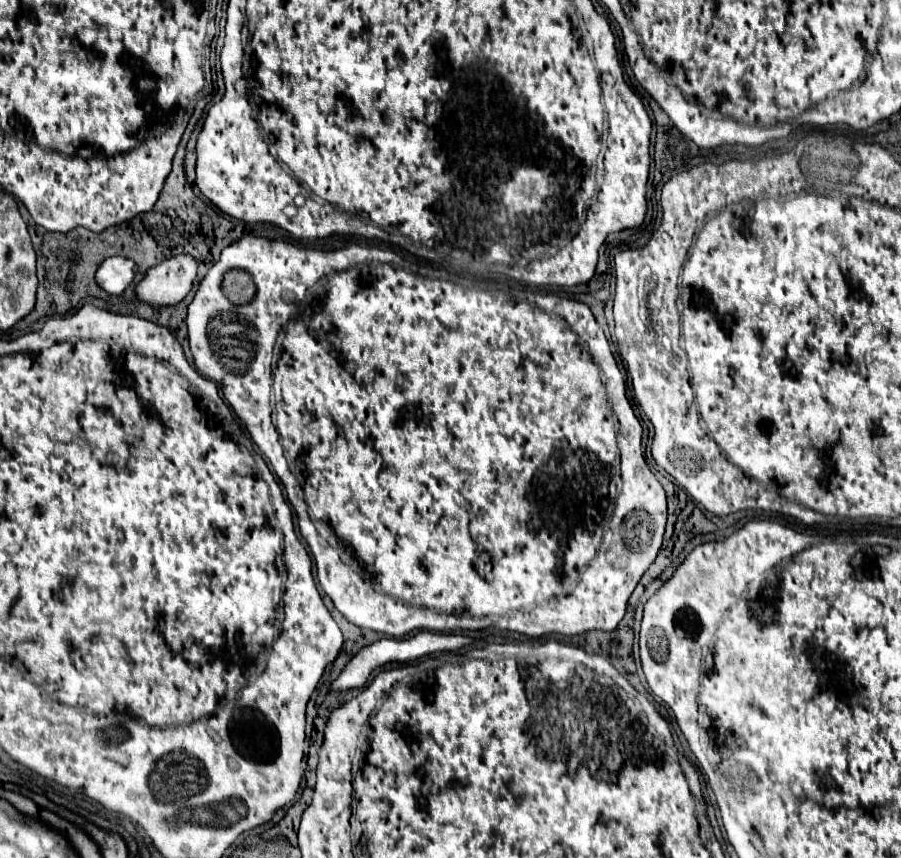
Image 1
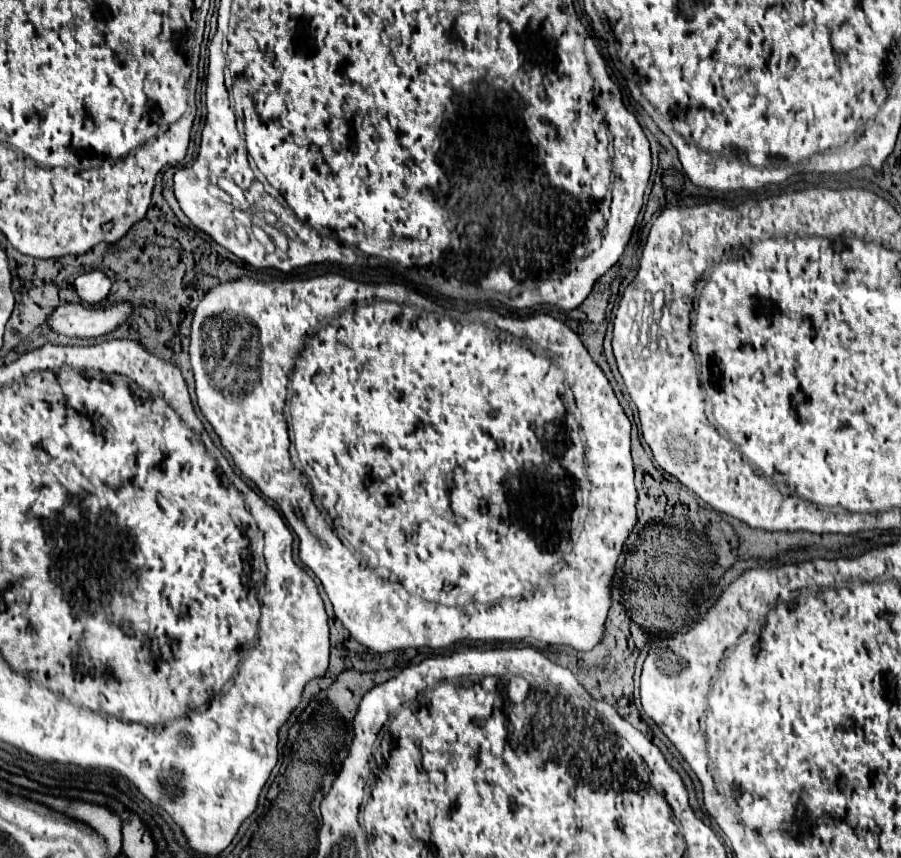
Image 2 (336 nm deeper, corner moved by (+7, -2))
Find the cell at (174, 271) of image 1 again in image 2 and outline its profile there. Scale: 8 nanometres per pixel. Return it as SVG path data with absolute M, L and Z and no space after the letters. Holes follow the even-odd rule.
M128 300L108 304L104 308L86 308L80 302L70 302L58 306L50 316L50 326L58 334L92 338L100 334L114 332L120 328L134 312L134 306Z

